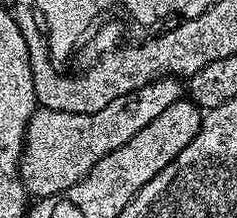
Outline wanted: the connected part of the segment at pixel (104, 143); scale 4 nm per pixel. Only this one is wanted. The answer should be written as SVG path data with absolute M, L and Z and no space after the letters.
M176 75L160 76L147 86L115 98L98 112L64 112L38 107L31 114L25 131L25 151L21 153L19 175L30 197L54 196L75 186L111 150L119 150L123 142L131 142L143 126L155 122L167 106L182 99L183 84Z

